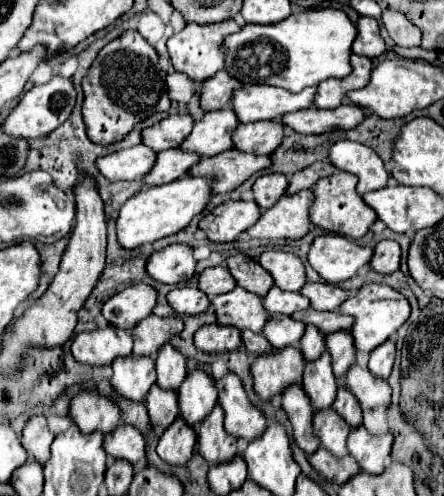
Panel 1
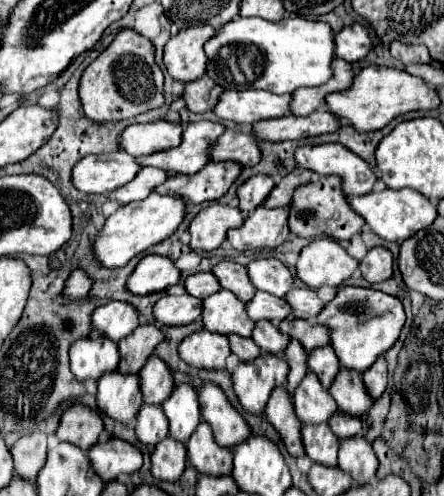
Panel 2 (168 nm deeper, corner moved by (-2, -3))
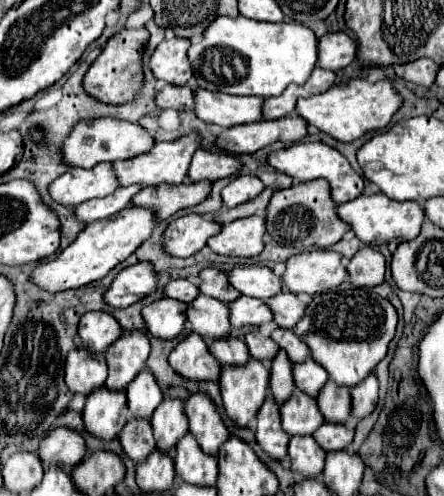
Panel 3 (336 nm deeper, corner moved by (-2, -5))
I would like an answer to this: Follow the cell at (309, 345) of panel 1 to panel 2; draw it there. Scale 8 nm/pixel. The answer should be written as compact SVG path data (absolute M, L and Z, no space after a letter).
M292 339L292 341L288 343L284 355L286 355L286 363L290 365L290 377L288 377L286 391L292 395L294 389L300 385L300 381L304 379L304 375L308 373L308 367L306 367L308 353L300 347L300 343L296 343L296 339Z

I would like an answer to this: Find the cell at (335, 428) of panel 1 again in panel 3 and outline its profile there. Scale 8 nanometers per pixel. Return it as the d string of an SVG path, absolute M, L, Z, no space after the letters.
M292 437L288 445L288 457L290 457L290 467L294 473L300 477L314 477L318 479L320 473L324 471L324 449L316 445L314 437Z

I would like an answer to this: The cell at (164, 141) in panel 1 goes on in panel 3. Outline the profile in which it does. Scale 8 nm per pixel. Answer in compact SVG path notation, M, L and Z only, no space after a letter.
M102 117L102 119L94 119L94 121L80 121L74 127L72 135L64 141L64 159L72 167L90 169L102 161L114 163L120 159L136 157L140 153L148 153L148 149L152 149L154 143L156 143L154 137L142 125L112 119L112 117Z

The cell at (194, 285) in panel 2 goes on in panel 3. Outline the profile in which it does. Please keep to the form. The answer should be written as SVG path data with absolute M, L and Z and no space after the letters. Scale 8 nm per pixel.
M174 279L164 287L164 295L184 303L192 303L200 295L200 289L196 289L196 285L188 279Z

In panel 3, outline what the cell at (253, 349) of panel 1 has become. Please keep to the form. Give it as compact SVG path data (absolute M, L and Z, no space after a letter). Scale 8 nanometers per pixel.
M236 337L212 341L210 351L222 365L244 365L244 361L250 359L248 347L244 345L242 339L236 339Z

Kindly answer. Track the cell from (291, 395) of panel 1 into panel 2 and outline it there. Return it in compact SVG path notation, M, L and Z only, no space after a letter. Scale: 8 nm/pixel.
M276 387L272 391L270 401L264 411L268 423L278 431L284 447L292 457L302 457L304 449L300 447L300 423L296 419L296 413L292 411L292 397L284 391L284 387Z

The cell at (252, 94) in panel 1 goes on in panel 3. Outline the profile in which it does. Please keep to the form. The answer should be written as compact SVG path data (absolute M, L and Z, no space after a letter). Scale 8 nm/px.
M194 91L194 113L206 121L220 127L234 127L240 123L262 121L264 97L232 97L220 91Z

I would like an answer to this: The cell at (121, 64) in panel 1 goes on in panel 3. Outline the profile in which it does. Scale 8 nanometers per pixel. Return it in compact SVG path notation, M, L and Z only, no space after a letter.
M122 29L102 49L96 61L90 65L88 73L84 75L84 89L96 101L104 101L106 105L124 105L126 101L136 99L144 85L144 69L142 69L142 53L148 41L146 29Z

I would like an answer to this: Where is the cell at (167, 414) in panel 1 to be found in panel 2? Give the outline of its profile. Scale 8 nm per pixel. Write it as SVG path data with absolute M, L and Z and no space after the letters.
M142 405L136 415L136 439L142 445L156 445L168 437L168 419L164 419L162 407L148 407Z

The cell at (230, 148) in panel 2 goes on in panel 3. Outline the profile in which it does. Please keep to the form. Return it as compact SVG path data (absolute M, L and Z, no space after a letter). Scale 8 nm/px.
M198 149L192 157L192 165L188 171L190 181L218 181L222 177L236 175L242 169L242 163L236 155L224 153L224 151L208 151L208 149Z

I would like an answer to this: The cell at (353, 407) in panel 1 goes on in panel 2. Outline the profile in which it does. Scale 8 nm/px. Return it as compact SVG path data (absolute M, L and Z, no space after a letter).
M340 411L336 415L332 415L328 425L338 439L350 439L350 437L358 435L362 429L362 421L358 417L350 417L350 415L344 415Z

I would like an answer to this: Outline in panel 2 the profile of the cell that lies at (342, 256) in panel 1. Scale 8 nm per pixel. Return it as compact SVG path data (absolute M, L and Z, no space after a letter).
M314 239L300 251L296 263L296 277L306 283L310 289L322 285L338 287L344 283L352 271L358 267L358 261L346 253L332 239Z

